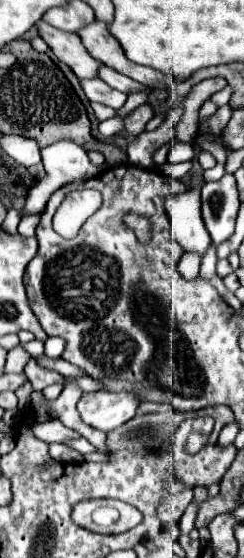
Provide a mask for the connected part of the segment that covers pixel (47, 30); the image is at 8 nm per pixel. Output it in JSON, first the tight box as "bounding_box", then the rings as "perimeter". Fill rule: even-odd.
{"bounding_box":[35,19,101,79],"perimeter":[[[43,19],[37,21],[35,27],[39,31],[39,37],[51,47],[51,51],[57,55],[57,59],[63,61],[65,65],[69,65],[71,71],[79,79],[97,77],[97,69],[99,69],[101,63],[87,53],[87,49],[83,47],[79,35],[55,29],[49,23],[45,23]]]}

